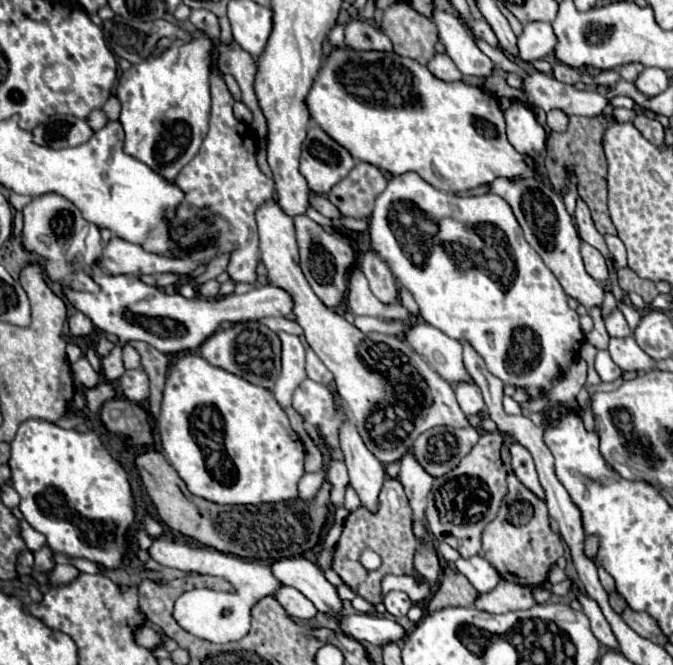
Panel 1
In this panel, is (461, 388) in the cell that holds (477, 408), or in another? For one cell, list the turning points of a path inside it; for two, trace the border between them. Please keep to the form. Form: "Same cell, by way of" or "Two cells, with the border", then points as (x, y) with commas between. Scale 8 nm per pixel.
Same cell, by way of (472, 406)

